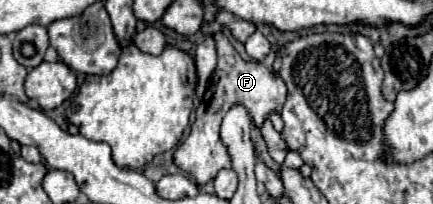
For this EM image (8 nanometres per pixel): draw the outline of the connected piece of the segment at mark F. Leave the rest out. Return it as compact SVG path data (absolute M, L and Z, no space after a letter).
M222 32L214 34L214 42L218 52L218 66L210 78L210 84L204 92L200 106L196 108L196 120L192 124L188 138L174 152L174 162L180 164L182 170L190 172L198 182L198 186L204 186L206 182L214 180L222 168L232 168L230 154L224 142L220 140L222 118L232 106L244 106L250 118L254 120L256 128L262 128L262 124L270 118L270 114L280 112L286 102L286 84L280 76L268 70L262 62L242 60L236 48L226 40Z

